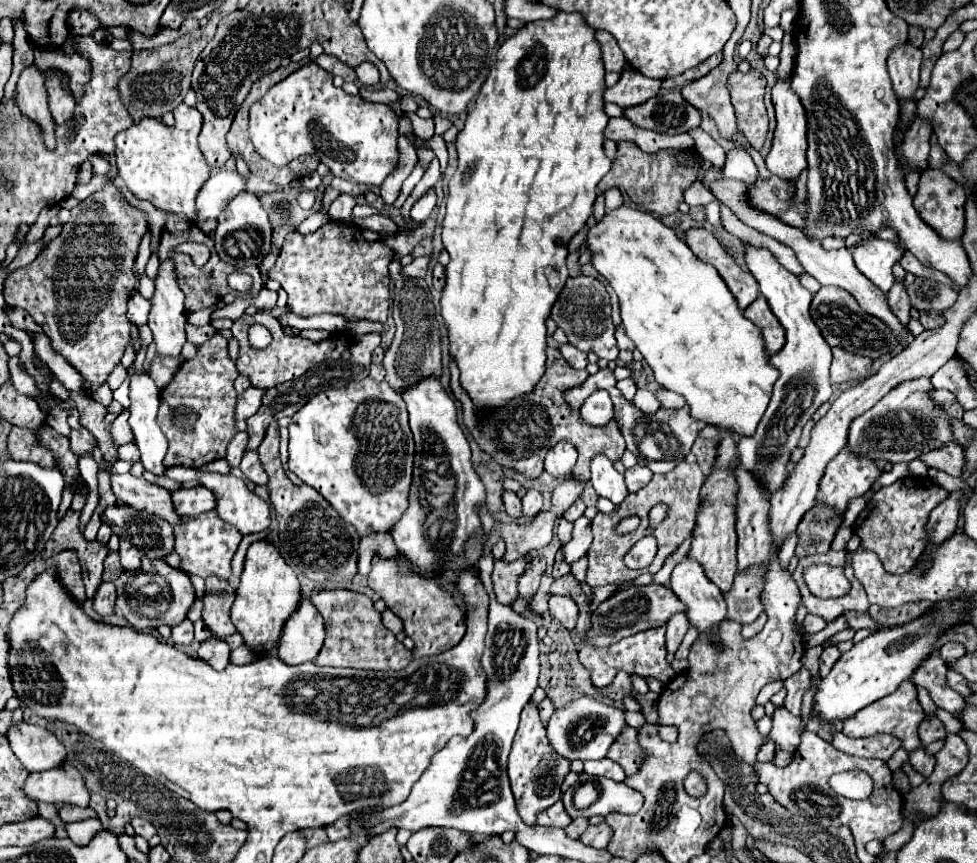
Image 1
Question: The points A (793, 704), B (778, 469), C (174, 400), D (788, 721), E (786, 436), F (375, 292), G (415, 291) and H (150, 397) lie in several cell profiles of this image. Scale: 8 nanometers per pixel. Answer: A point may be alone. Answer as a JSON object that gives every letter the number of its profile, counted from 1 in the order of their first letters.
{"A":1,"B":2,"C":3,"D":4,"E":2,"F":5,"G":6,"H":7}

